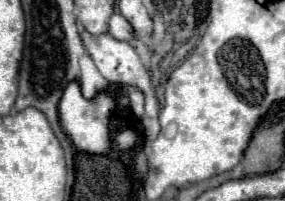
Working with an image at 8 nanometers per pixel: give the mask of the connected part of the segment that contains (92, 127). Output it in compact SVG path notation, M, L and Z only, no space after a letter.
M72 83L64 89L60 105L58 105L58 113L60 113L60 123L64 127L64 133L72 139L74 147L78 151L84 153L96 153L102 155L106 153L112 145L110 145L110 129L108 129L108 119L112 109L116 107L116 101L108 95L108 93L98 93L92 101L84 99L80 93L80 85Z

